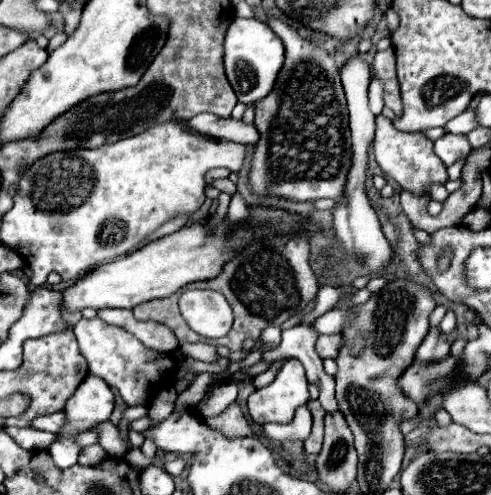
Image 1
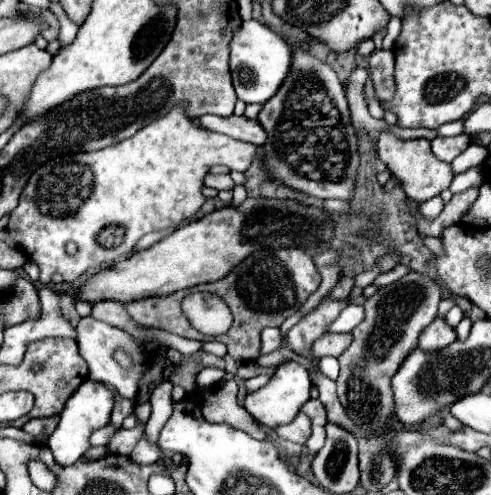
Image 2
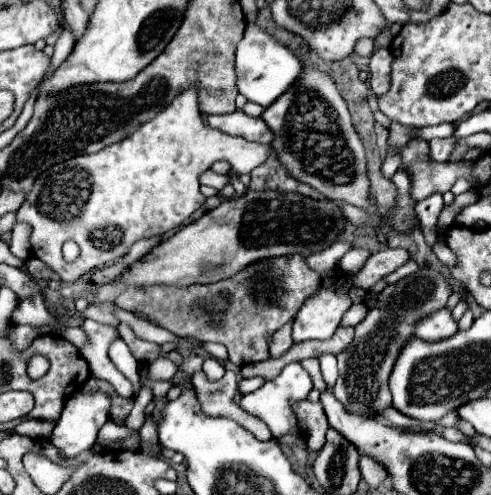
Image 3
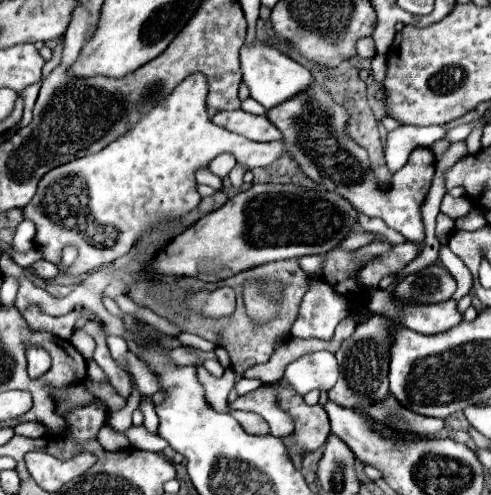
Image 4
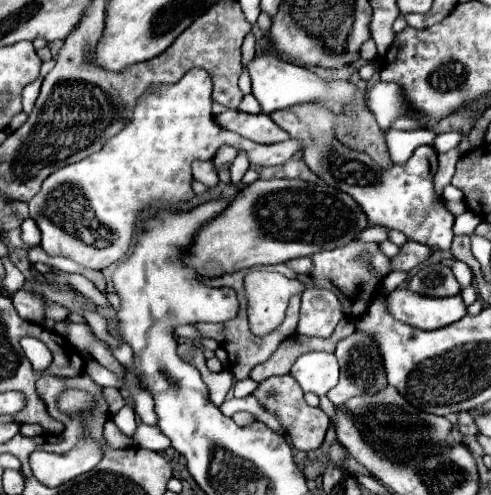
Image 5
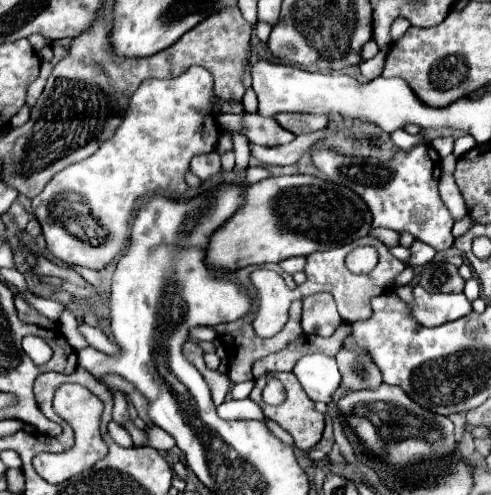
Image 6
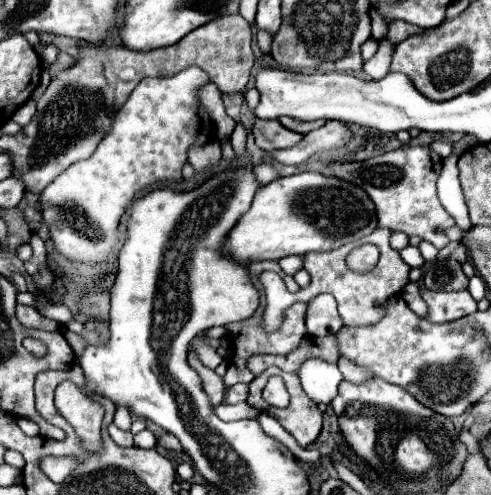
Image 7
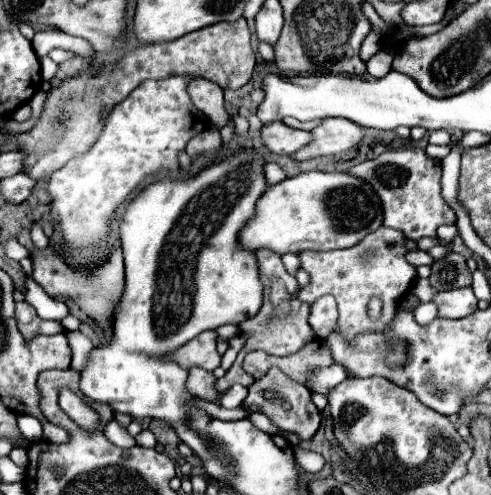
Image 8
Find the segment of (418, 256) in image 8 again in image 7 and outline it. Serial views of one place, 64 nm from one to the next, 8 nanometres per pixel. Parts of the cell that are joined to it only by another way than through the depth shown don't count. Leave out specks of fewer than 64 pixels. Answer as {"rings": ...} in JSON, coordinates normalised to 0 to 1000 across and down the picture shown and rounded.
{"rings":[[[829,497],[815,505],[813,513],[837,541],[857,539],[864,533],[864,523],[849,499]]]}

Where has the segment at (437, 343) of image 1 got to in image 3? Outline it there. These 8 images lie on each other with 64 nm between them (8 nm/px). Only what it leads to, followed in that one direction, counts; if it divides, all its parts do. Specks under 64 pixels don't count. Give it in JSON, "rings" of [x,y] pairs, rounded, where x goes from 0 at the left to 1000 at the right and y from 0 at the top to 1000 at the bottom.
{"rings":[[[896,622],[884,634],[868,638],[864,646],[851,646],[843,675],[868,691],[892,691],[904,683],[916,683],[933,667],[929,646],[916,634],[916,622]]]}

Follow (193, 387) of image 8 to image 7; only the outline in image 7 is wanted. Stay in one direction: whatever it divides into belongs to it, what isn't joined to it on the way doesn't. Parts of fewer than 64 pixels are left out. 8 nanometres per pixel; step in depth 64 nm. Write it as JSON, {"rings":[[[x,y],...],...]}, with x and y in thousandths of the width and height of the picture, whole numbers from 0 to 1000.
{"rings":[[[391,711],[383,715],[383,735],[403,752],[407,768],[411,768],[411,776],[415,776],[415,792],[424,796],[428,816],[432,816],[432,820],[452,816],[452,808],[456,808],[456,788],[460,788],[452,764],[448,764],[436,747],[424,747],[415,735],[407,735],[407,727],[403,727]]]}

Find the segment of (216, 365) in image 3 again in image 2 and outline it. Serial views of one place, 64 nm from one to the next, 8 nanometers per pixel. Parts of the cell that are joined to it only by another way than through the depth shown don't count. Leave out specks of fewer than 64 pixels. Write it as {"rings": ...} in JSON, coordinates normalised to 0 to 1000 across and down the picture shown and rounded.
{"rings":[[[415,739],[407,752],[403,752],[403,764],[399,764],[399,776],[403,780],[432,780],[440,772],[448,772],[456,764],[456,747],[452,743],[440,743],[440,739]]]}

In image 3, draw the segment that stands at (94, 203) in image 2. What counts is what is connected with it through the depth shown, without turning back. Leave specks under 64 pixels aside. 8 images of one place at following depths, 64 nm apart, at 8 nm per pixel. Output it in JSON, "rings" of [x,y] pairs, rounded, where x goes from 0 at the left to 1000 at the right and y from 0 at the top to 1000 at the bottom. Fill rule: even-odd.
{"rings":[[[387,174],[375,178],[330,226],[314,234],[314,242],[289,251],[269,275],[224,291],[220,299],[204,303],[200,311],[175,311],[143,319],[126,331],[106,335],[102,343],[86,347],[53,400],[53,408],[33,428],[37,448],[53,448],[65,457],[65,517],[81,521],[98,533],[110,549],[122,554],[126,570],[155,570],[167,554],[208,541],[216,533],[236,529],[248,521],[265,497],[285,481],[305,481],[334,473],[358,457],[367,457],[379,440],[391,436],[411,412],[415,396],[407,392],[403,356],[420,347],[440,323],[468,323],[473,343],[485,352],[505,352],[521,335],[538,331],[542,319],[554,311],[554,291],[521,291],[505,287],[489,275],[468,275],[420,251],[407,218],[403,218],[403,178]],[[134,485],[151,485],[163,497],[163,517],[155,529],[138,533],[126,521],[126,493]]]}

